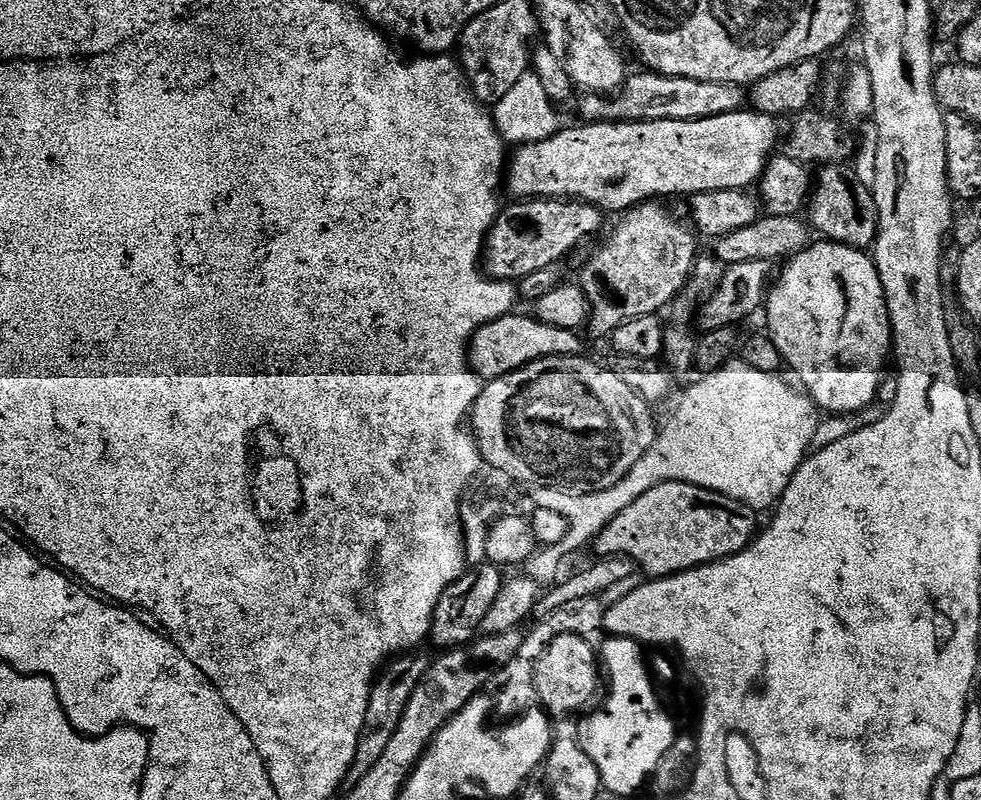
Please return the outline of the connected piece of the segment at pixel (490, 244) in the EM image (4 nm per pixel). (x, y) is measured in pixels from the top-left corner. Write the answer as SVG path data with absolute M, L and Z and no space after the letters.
M528 198L523 202L512 202L512 205L507 205L506 210L501 211L500 215L497 216L492 228L488 231L488 237L484 239L484 251L482 253L482 268L485 273L491 279L494 280L506 280L509 282L523 282L532 277L538 270L546 270L546 266L551 264L560 264L563 261L563 256L568 256L576 247L579 246L583 240L588 240L596 231L600 228L600 219L602 219L602 213L600 209L593 206L593 204L585 204L576 198Z

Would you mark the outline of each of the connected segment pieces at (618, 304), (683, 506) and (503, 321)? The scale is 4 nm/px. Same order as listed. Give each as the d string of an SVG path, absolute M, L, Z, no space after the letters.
M639 204L623 213L612 237L578 279L588 300L590 329L596 336L611 337L613 330L634 318L663 313L663 308L665 311L685 291L693 275L698 259L697 233L687 223L675 220L671 210L660 204Z
M666 482L654 486L650 490L646 490L646 494L642 494L642 498L638 498L638 502L630 502L630 506L626 506L626 510L622 510L613 518L610 523L596 535L594 541L594 549L596 548L597 557L600 558L623 558L625 561L631 562L637 569L640 568L645 572L645 577L653 580L661 580L664 576L673 576L679 572L685 572L691 568L701 568L704 564L712 564L715 560L725 560L734 554L738 554L742 549L747 548L758 535L758 527L756 528L757 513L751 508L747 508L742 502L738 502L734 498L726 498L717 492L711 492L705 488L699 488L693 484L683 484L682 482Z
M509 314L479 328L468 342L468 366L481 381L497 380L499 376L524 368L535 360L549 356L575 356L581 351L579 335L556 326L546 326L535 315Z

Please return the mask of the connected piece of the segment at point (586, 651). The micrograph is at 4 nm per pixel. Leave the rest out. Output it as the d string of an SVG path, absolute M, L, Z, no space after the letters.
M560 635L555 637L550 642L549 648L537 658L532 669L532 678L535 699L553 717L564 716L567 712L576 712L579 708L586 707L595 698L596 683L599 680L601 683L602 676L598 671L597 649L587 645L580 636Z

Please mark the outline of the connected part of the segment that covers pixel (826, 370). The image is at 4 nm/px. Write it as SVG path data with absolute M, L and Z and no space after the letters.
M831 242L809 243L806 250L796 253L779 269L774 283L771 285L768 299L766 301L766 313L768 312L767 335L771 336L774 346L778 346L781 361L788 364L796 371L796 376L801 380L803 391L811 396L812 403L817 409L828 414L855 414L863 412L865 408L873 403L876 391L880 388L880 375L884 372L884 363L889 363L890 353L893 351L892 326L888 317L888 303L884 297L884 287L880 281L880 275L876 269L876 261L867 251L858 248L848 248L846 245Z

